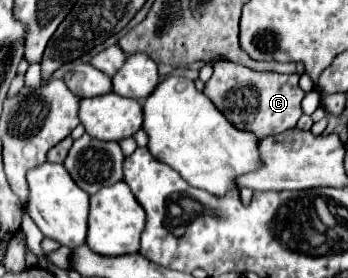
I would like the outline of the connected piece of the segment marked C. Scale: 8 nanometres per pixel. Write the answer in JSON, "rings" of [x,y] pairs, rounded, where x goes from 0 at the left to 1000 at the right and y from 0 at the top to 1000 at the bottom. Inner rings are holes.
{"rings":[[[641,209],[612,223],[612,273],[589,302],[583,338],[635,396],[635,410],[687,468],[716,468],[739,496],[779,482],[807,482],[842,460],[859,432],[865,360],[876,331],[859,317],[853,266],[796,266],[796,259],[739,259],[681,223],[652,223]]]}

